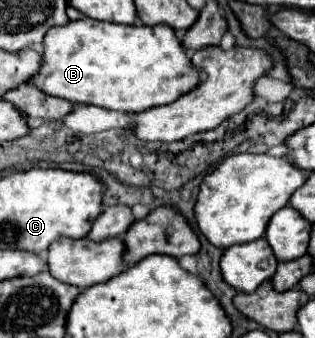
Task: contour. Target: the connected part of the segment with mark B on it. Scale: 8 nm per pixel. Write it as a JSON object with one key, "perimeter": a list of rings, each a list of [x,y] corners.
{"perimeter":[[[82,18],[68,22],[66,26],[54,26],[44,36],[44,64],[32,80],[42,92],[58,98],[66,98],[78,104],[92,104],[106,110],[144,112],[154,106],[170,104],[178,96],[194,90],[200,82],[200,72],[190,64],[182,42],[174,30],[164,24],[158,26],[120,26],[112,22],[96,22]]]}

